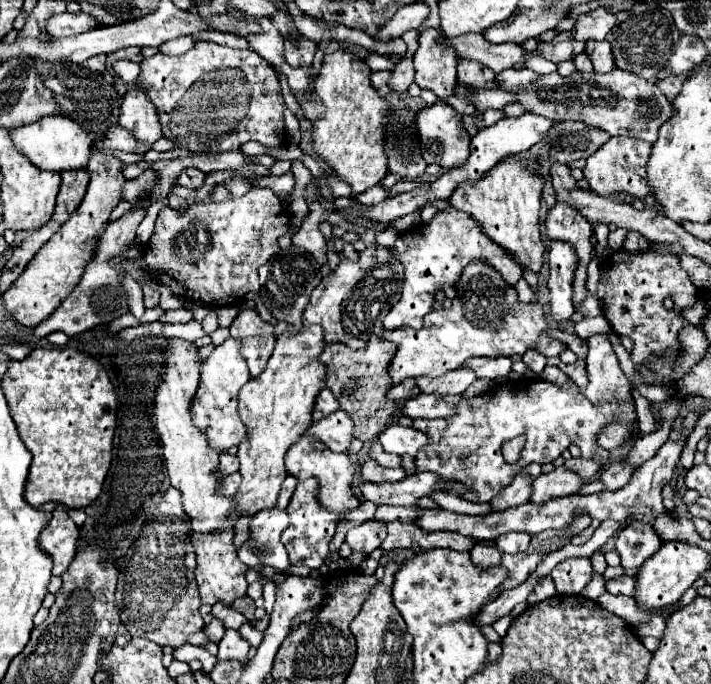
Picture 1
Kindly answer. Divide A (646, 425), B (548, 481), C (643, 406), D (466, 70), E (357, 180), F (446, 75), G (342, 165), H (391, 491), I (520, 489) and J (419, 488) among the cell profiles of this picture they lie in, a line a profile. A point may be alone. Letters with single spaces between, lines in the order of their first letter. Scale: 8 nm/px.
A C
B
D
E G
F
H J
I

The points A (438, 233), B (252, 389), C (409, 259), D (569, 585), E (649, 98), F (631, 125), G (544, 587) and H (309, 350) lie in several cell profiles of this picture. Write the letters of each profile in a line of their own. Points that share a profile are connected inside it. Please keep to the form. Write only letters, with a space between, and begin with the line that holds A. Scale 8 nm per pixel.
A C
B H
D
E F
G

